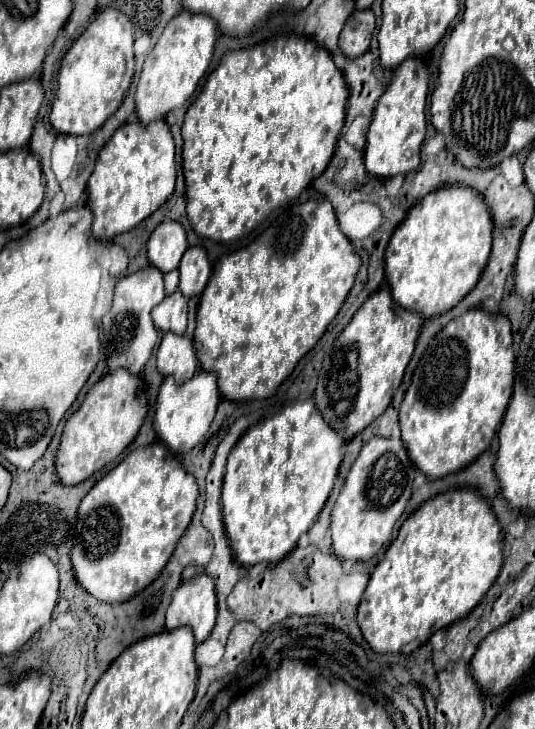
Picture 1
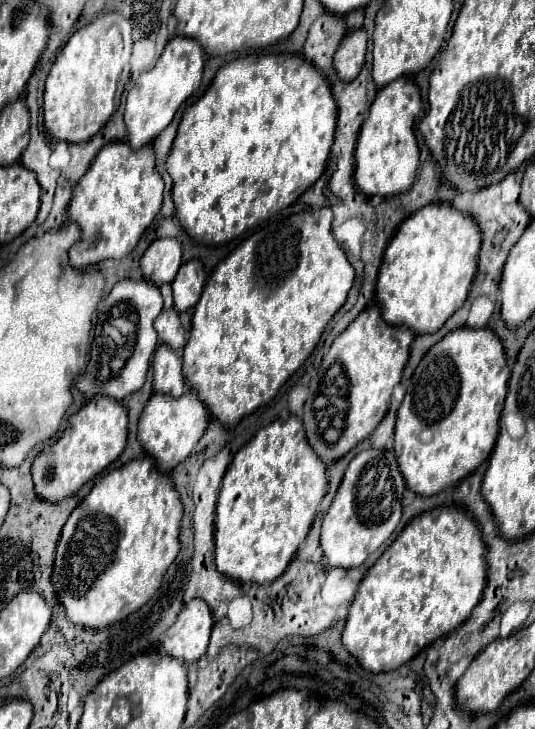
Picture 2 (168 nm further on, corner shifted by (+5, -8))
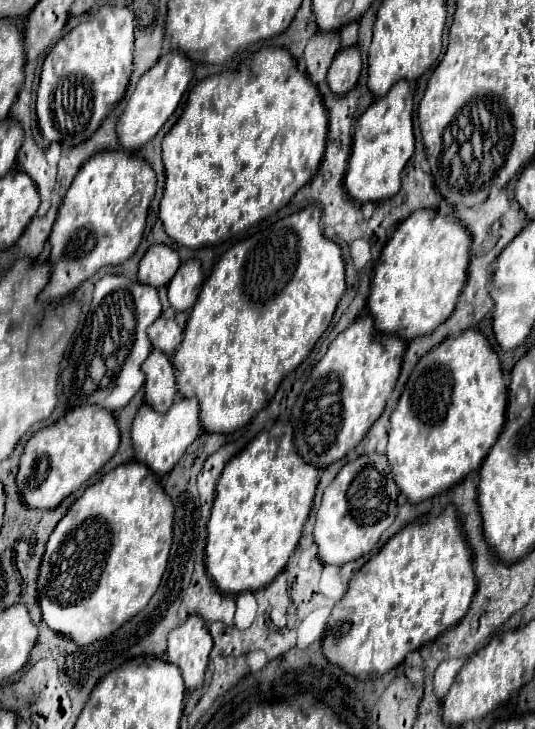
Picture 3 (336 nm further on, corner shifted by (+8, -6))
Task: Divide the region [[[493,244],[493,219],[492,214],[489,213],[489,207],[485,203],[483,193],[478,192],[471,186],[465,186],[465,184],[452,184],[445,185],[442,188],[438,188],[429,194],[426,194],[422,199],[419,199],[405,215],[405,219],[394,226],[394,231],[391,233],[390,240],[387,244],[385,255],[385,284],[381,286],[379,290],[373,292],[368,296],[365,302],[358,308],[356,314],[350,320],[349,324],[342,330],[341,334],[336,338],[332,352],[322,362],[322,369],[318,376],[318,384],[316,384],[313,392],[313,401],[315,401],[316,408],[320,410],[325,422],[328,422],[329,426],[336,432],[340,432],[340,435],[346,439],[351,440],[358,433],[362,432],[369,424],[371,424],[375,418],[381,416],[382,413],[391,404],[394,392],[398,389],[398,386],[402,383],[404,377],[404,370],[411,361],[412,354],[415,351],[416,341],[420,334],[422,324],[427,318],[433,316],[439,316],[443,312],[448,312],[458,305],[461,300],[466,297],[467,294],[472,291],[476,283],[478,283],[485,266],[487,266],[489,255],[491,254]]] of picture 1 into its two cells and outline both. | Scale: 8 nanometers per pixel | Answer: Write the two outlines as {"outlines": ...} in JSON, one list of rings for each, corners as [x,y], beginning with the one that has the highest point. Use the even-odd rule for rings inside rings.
{"outlines":[[[[465,184],[445,185],[438,188],[429,194],[426,194],[422,199],[419,199],[405,215],[405,219],[394,226],[394,231],[391,233],[390,240],[387,244],[385,255],[385,284],[392,292],[392,298],[396,304],[402,306],[406,310],[417,312],[425,319],[439,316],[443,312],[448,312],[458,305],[467,294],[472,291],[476,283],[478,283],[485,266],[487,266],[489,255],[491,254],[493,244],[493,219],[492,214],[489,213],[489,207],[485,203],[483,193],[478,192],[471,186]]],[[[386,285],[370,294],[353,316],[349,324],[336,338],[332,352],[323,360],[318,384],[316,384],[312,395],[316,408],[322,413],[324,421],[328,422],[336,432],[340,432],[346,441],[362,432],[391,404],[394,392],[402,383],[404,370],[411,361],[418,335],[425,320],[417,312],[406,310],[396,304],[392,298],[392,292]]]]}

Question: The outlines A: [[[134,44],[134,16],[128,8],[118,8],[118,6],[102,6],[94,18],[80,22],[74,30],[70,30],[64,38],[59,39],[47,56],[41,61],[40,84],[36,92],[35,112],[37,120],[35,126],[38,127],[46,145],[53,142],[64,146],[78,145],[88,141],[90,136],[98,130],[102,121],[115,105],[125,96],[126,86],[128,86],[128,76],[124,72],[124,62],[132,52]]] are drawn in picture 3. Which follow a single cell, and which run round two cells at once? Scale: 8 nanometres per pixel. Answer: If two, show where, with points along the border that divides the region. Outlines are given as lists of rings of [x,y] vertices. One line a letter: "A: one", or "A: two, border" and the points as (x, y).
A: one

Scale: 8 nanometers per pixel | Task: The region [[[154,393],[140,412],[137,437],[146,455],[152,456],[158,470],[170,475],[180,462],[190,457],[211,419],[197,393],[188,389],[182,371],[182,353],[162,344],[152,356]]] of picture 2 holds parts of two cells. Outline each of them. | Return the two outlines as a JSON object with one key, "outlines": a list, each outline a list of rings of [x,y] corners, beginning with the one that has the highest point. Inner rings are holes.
{"outlines":[[[[162,344],[152,356],[154,393],[180,398],[188,386],[182,371],[182,353]]],[[[187,389],[180,398],[153,393],[140,412],[137,437],[146,455],[152,456],[158,470],[170,475],[180,462],[190,457],[194,447],[200,442],[210,421],[210,413],[197,393]]]]}

